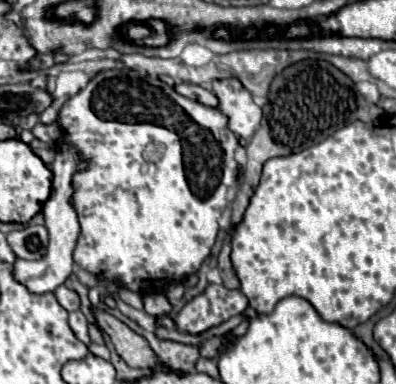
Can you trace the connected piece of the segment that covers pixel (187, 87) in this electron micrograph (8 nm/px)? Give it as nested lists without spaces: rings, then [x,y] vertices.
[[[182,82],[182,84],[174,86],[174,88],[176,88],[182,96],[186,96],[186,98],[198,100],[198,102],[202,102],[202,104],[206,104],[206,106],[214,106],[214,108],[218,106],[218,98],[216,98],[216,94],[210,92],[210,90],[206,90],[206,88],[202,88],[202,86]]]

